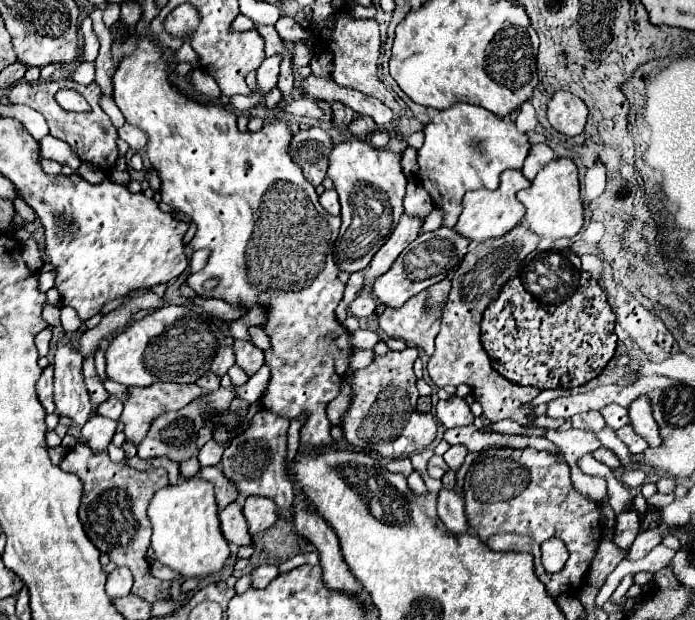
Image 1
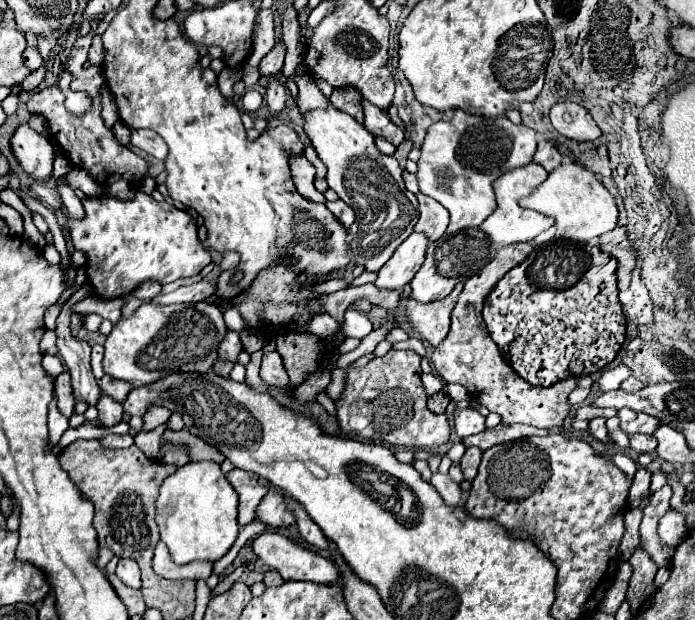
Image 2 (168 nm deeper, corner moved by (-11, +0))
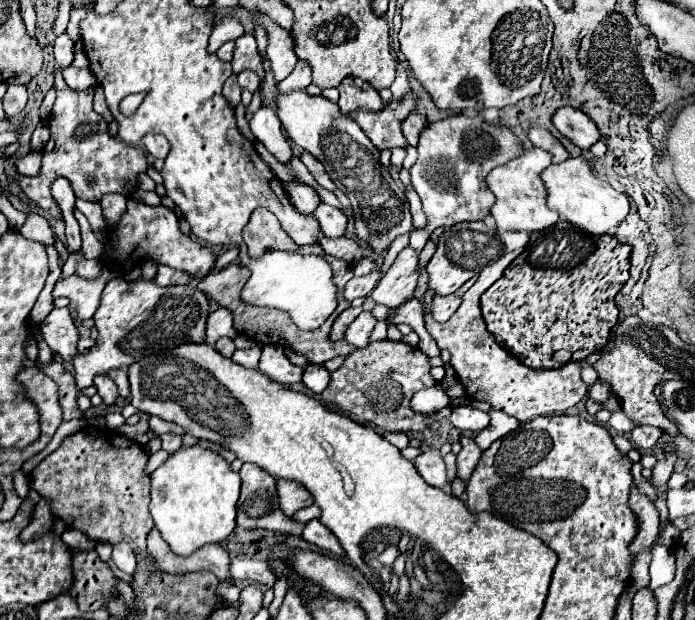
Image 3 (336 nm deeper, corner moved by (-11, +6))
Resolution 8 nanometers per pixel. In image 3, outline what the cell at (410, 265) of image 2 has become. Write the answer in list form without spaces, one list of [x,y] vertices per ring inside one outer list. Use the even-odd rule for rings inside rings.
[[[406,246],[392,266],[384,272],[382,280],[370,294],[376,304],[386,304],[388,308],[396,308],[402,302],[410,300],[418,282],[418,256],[420,252],[412,246]]]

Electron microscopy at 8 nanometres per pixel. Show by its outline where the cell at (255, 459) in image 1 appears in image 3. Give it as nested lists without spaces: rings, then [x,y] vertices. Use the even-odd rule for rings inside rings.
[[[310,520],[302,530],[302,538],[310,544],[316,544],[322,550],[332,552],[330,556],[336,556],[336,558],[344,556],[344,550],[340,550],[340,544],[338,544],[336,536],[320,520]]]

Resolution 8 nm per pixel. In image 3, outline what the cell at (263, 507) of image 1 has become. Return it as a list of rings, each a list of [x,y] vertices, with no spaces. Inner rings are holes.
[[[278,480],[276,488],[278,488],[278,506],[286,516],[292,516],[296,510],[312,504],[312,496],[308,494],[308,490],[304,490],[304,486],[296,482]]]

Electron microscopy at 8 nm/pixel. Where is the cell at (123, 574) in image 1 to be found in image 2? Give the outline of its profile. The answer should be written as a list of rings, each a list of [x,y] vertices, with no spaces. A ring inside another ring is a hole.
[[[122,558],[116,566],[116,576],[130,588],[138,590],[140,588],[140,568],[134,560],[130,558]]]

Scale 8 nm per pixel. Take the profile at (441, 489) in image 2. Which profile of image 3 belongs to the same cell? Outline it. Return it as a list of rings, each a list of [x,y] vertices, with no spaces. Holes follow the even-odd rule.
[[[430,450],[430,452],[422,452],[416,460],[414,460],[418,474],[426,480],[426,484],[434,486],[434,488],[446,488],[448,486],[448,478],[446,478],[446,466],[444,460],[440,456],[440,450]]]

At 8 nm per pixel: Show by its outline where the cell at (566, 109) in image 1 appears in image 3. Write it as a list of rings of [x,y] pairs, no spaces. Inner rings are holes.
[[[562,106],[552,116],[554,126],[562,136],[566,136],[578,148],[590,148],[596,140],[600,140],[600,132],[590,116],[572,106]]]

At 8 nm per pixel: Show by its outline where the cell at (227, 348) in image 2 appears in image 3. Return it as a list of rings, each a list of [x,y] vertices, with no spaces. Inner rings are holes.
[[[218,308],[218,310],[214,310],[212,314],[210,314],[210,318],[208,318],[208,336],[206,336],[206,344],[208,346],[214,346],[216,344],[216,340],[220,340],[220,338],[236,338],[238,336],[238,332],[236,332],[236,328],[232,326],[232,314],[230,314],[230,310],[226,310],[226,308]]]

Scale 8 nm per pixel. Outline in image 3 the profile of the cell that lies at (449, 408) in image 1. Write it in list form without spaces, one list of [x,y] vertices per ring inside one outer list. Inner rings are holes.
[[[468,404],[464,406],[456,406],[450,414],[450,422],[458,428],[458,430],[470,430],[470,432],[480,432],[488,426],[490,416],[486,412],[480,412],[478,408],[472,408]]]

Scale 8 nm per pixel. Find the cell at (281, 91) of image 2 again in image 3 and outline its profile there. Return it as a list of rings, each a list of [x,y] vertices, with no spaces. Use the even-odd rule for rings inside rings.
[[[262,106],[250,120],[250,130],[256,140],[260,140],[280,162],[288,162],[292,158],[292,150],[282,136],[282,124],[274,108]]]

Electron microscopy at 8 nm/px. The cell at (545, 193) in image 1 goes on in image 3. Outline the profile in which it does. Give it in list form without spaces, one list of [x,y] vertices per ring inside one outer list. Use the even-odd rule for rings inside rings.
[[[568,158],[562,164],[552,164],[542,172],[542,182],[546,186],[546,204],[556,210],[566,222],[590,234],[606,234],[616,228],[630,212],[630,202],[626,194],[614,190],[608,182],[596,178],[590,170],[588,160]]]

